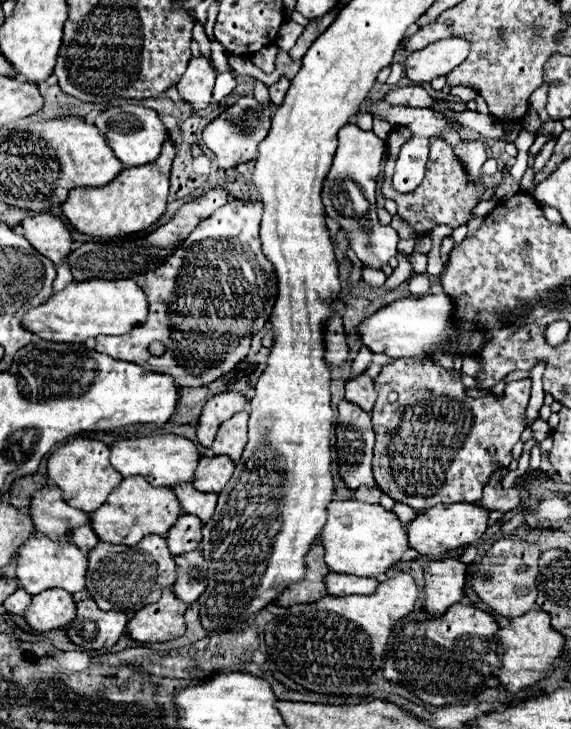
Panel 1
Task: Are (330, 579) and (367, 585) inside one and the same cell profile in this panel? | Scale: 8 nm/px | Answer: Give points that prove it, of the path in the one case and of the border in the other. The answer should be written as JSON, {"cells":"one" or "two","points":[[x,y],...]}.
{"cells":"one","points":[[348,584]]}

